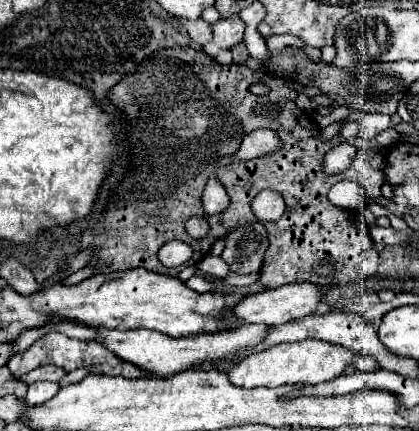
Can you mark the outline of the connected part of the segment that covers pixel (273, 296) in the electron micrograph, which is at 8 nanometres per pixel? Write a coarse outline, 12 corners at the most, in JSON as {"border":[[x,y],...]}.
{"border":[[298,281],[242,299],[242,323],[282,325],[312,315],[324,289]]}

